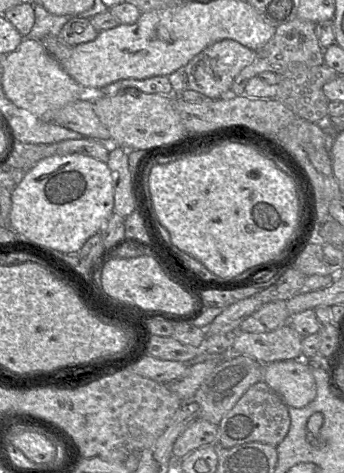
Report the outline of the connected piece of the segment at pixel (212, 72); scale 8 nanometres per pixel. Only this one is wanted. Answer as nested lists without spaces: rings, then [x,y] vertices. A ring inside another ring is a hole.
[[[230,39],[221,40],[208,46],[184,67],[187,74],[185,82],[182,81],[182,76],[177,71],[168,76],[173,88],[173,96],[181,95],[187,90],[199,92],[211,99],[221,99],[228,96],[234,79],[253,62],[255,54],[256,51]]]

